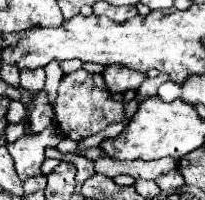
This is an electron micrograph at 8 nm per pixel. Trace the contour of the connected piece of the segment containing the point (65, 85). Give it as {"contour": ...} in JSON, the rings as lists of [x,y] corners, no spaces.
{"contour":[[[75,70],[71,74],[65,74],[59,84],[57,100],[53,104],[58,127],[67,136],[69,132],[77,132],[81,138],[87,138],[91,134],[97,134],[99,130],[105,130],[109,124],[121,122],[123,126],[129,124],[129,118],[125,114],[123,102],[115,102],[109,98],[109,90],[103,82],[101,74],[91,74],[87,70]]]}

